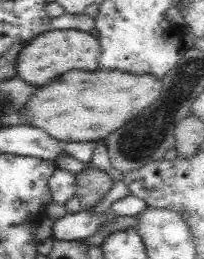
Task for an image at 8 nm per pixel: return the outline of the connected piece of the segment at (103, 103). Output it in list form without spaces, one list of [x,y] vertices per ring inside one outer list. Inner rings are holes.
[[[69,70],[41,86],[24,106],[28,125],[65,142],[93,142],[105,138],[159,98],[163,80],[153,74],[135,75],[117,70]]]

